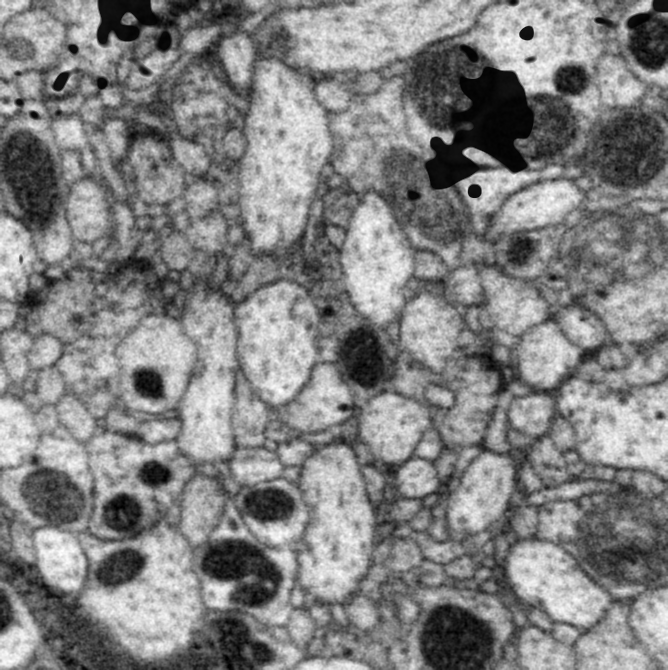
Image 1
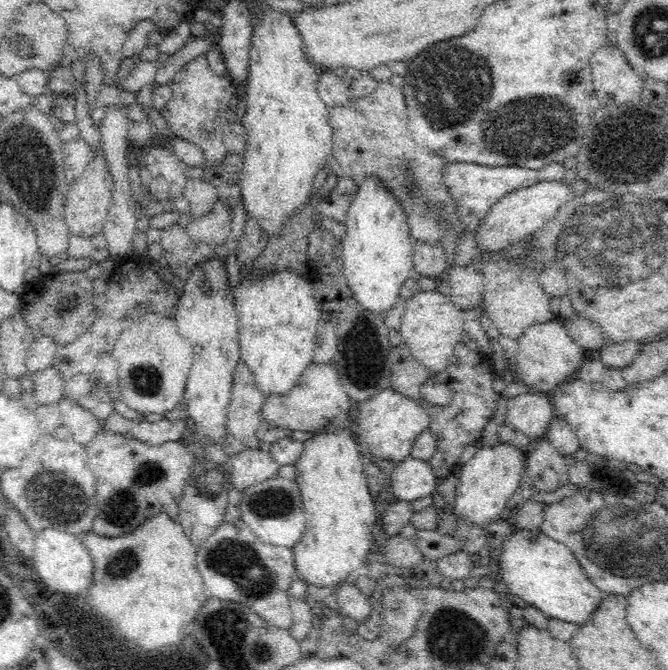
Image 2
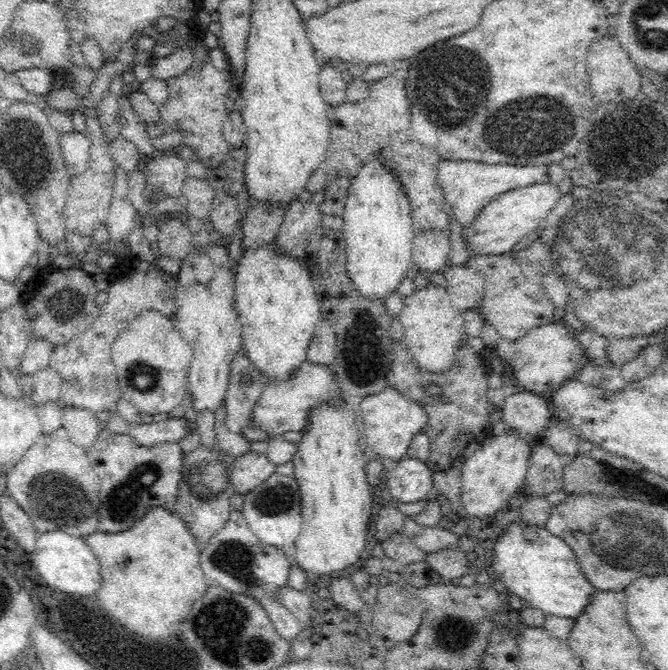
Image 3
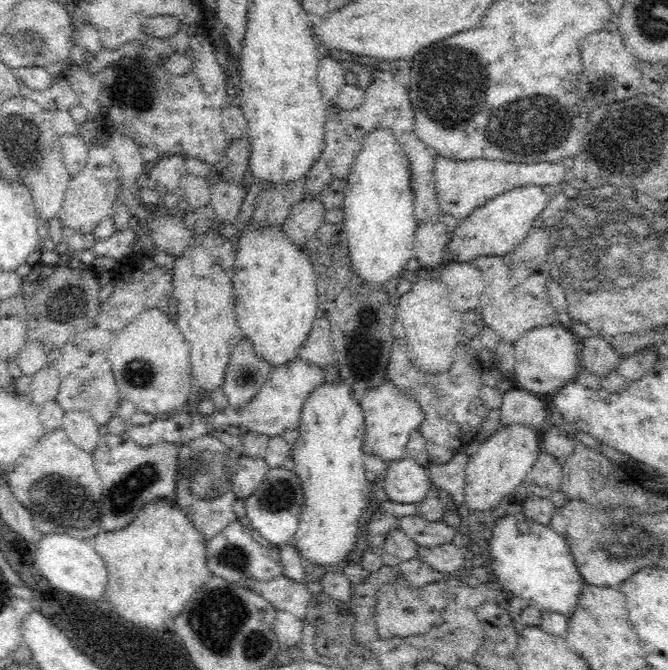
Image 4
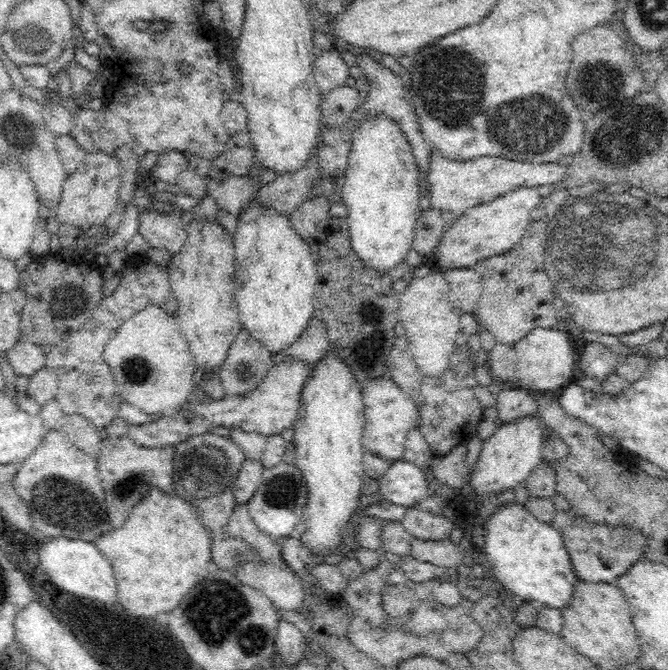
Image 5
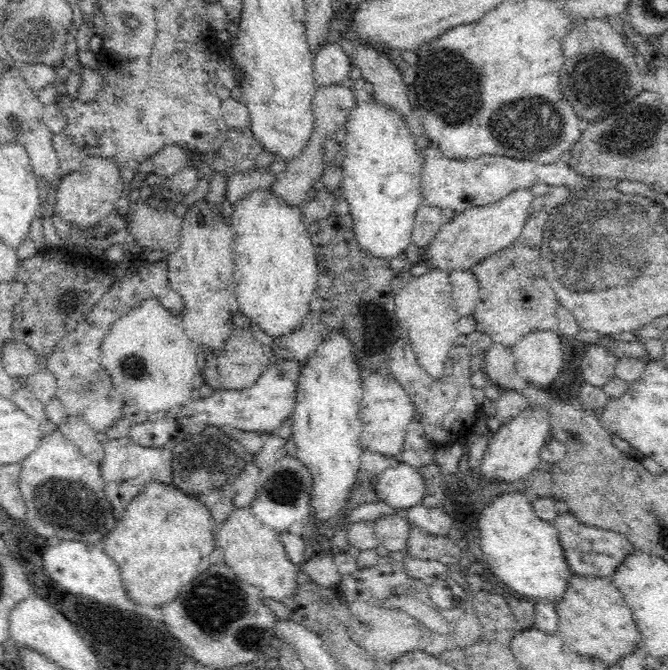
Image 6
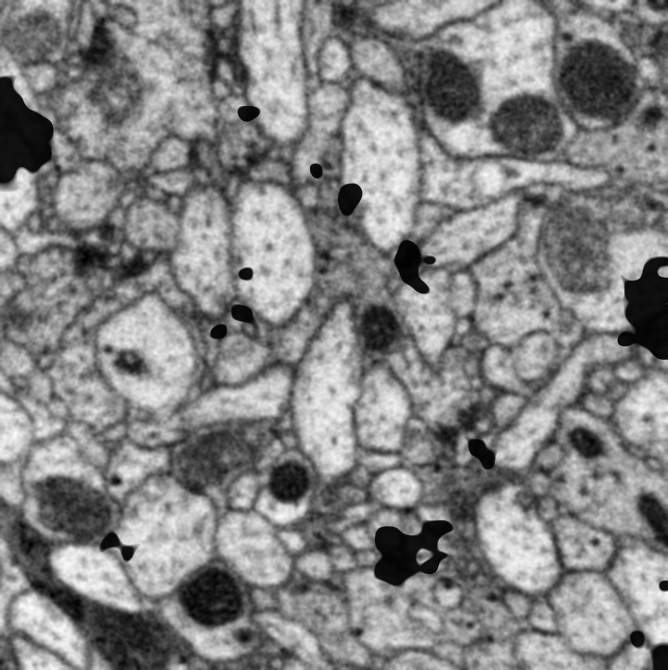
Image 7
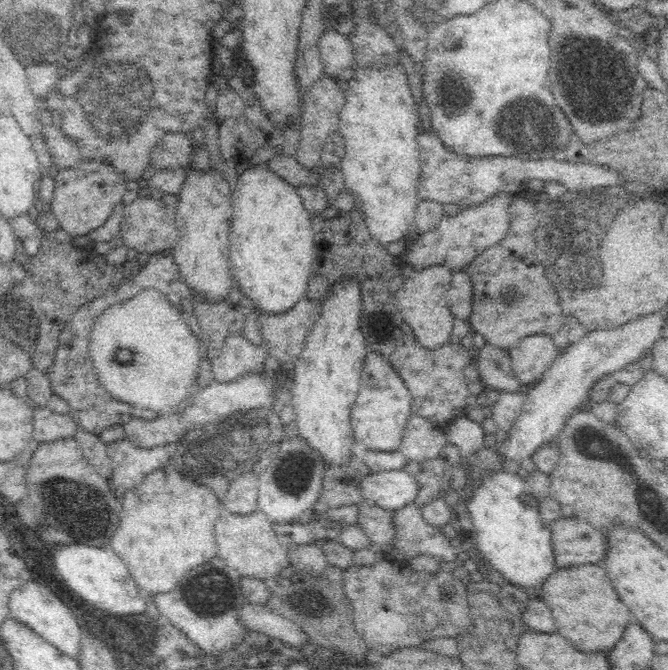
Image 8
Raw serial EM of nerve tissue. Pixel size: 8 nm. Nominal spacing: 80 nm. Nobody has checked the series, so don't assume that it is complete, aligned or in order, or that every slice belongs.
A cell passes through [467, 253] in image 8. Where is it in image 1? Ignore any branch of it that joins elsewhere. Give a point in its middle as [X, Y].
[549, 203]

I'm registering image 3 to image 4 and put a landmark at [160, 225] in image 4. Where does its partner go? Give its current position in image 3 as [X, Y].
[160, 225]

